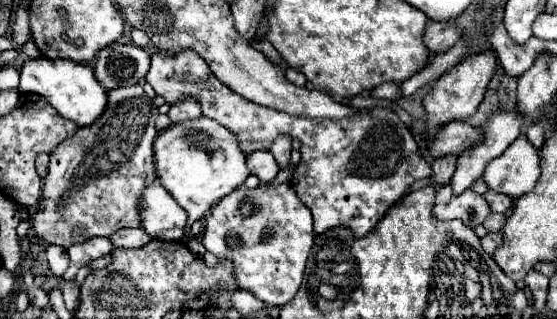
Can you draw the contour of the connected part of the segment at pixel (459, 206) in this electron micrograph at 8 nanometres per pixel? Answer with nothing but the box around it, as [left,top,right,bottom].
[432,185,490,227]

